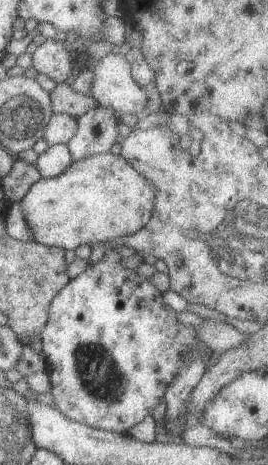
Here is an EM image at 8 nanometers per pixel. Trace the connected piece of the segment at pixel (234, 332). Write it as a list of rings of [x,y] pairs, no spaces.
[[[201,320],[194,330],[205,346],[220,354],[240,346],[247,336],[223,320]]]

